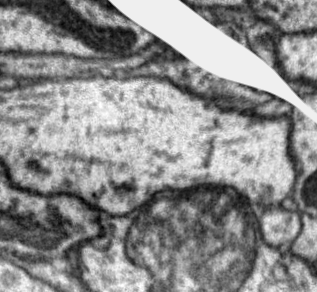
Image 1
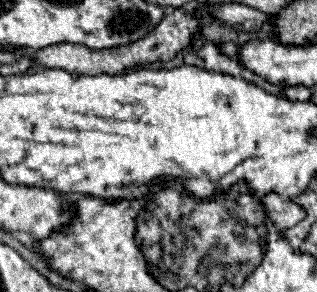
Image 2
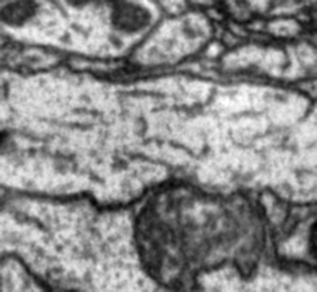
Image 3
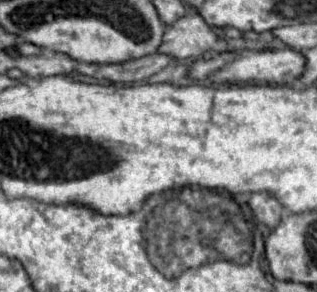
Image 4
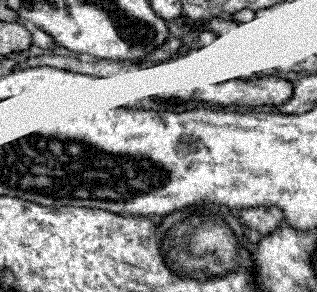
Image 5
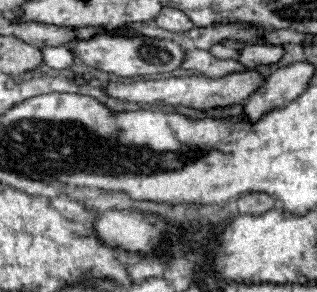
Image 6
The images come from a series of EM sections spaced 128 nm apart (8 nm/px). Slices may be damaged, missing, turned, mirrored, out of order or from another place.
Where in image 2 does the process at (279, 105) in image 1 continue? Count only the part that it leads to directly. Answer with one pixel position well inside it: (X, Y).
(299, 93)

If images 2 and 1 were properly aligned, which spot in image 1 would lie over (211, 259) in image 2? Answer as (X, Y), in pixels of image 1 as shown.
(200, 273)

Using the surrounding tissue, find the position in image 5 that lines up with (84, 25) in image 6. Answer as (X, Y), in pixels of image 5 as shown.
(82, 17)

